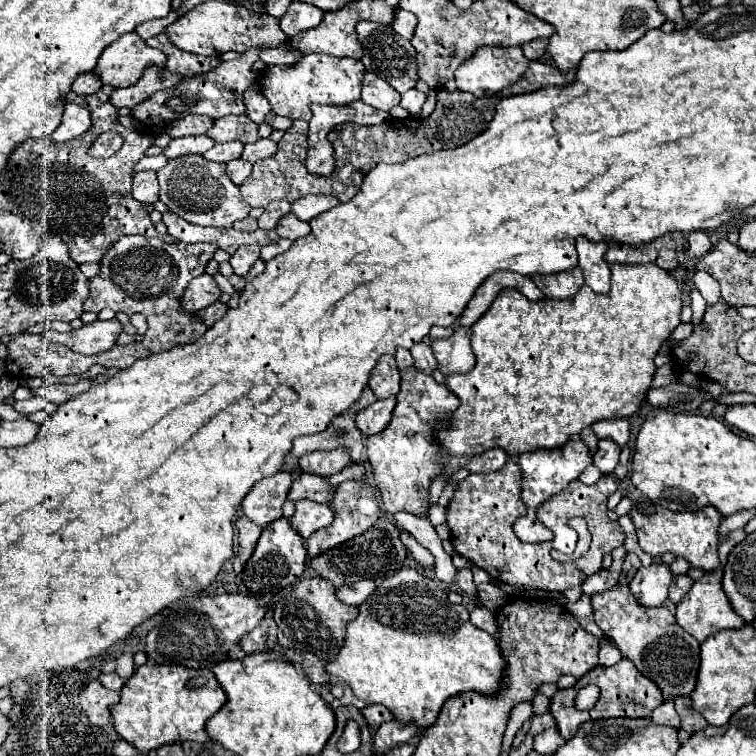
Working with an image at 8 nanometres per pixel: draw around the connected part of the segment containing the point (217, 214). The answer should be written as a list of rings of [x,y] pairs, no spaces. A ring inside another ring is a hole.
[[[183,155],[177,159],[169,159],[163,169],[157,171],[159,177],[159,199],[185,221],[197,225],[217,225],[231,227],[235,221],[245,219],[251,211],[249,203],[241,197],[239,187],[227,177],[225,165],[207,161],[201,155]]]

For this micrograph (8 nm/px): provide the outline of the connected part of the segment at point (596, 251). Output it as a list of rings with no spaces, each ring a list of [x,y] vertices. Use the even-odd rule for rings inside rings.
[[[585,237],[577,239],[577,253],[579,253],[579,269],[583,271],[585,283],[595,291],[595,293],[607,293],[609,291],[609,277],[611,269],[605,261],[605,251],[607,243],[593,243]]]

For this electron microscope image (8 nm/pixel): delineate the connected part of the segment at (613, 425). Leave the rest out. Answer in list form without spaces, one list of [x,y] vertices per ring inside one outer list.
[[[611,419],[611,421],[597,421],[591,425],[599,439],[613,439],[619,445],[629,441],[629,423],[627,419]]]

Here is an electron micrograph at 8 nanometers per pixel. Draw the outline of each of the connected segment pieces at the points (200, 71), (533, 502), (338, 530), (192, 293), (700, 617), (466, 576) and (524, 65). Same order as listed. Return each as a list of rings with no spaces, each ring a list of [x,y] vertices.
[[[157,35],[157,39],[153,41],[155,47],[159,47],[161,51],[167,51],[167,69],[185,77],[197,77],[197,75],[205,75],[211,69],[215,69],[221,59],[219,57],[203,57],[203,55],[193,55],[193,53],[181,53],[173,47],[173,43],[169,43],[169,39],[165,39],[165,35]]]
[[[567,441],[563,447],[549,449],[549,451],[533,451],[519,455],[519,465],[523,469],[523,501],[527,505],[527,513],[535,513],[535,509],[549,497],[563,491],[573,479],[581,475],[581,471],[593,463],[589,447],[579,441]]]
[[[345,481],[345,483],[339,483],[335,487],[335,493],[333,497],[327,501],[329,505],[337,505],[335,507],[335,519],[329,527],[321,529],[321,531],[315,531],[309,539],[307,539],[307,553],[309,557],[317,557],[321,555],[321,551],[327,551],[329,547],[335,547],[343,541],[349,541],[357,535],[361,535],[365,529],[369,529],[381,515],[381,509],[379,509],[379,499],[377,499],[377,491],[371,483],[367,481]]]
[[[203,273],[187,285],[187,289],[183,293],[183,307],[185,307],[185,311],[195,313],[195,311],[201,311],[201,309],[213,305],[219,297],[221,297],[221,289],[219,289],[217,281],[211,275]]]
[[[744,528],[738,529],[731,533],[727,538],[727,541],[723,542],[718,549],[719,559],[721,566],[717,571],[713,573],[705,573],[701,579],[697,579],[693,583],[693,587],[689,589],[689,593],[685,595],[685,599],[681,599],[681,603],[677,605],[677,623],[689,633],[693,635],[699,643],[703,643],[711,633],[715,631],[721,631],[721,629],[739,629],[745,625],[745,621],[733,611],[725,591],[723,591],[723,585],[721,585],[721,579],[723,579],[724,565],[727,563],[727,558],[731,550],[745,539],[746,533]]]
[[[461,569],[461,571],[457,573],[457,587],[459,587],[463,593],[467,593],[467,597],[469,597],[471,601],[477,603],[477,589],[475,589],[473,575],[471,575],[469,569]]]
[[[481,47],[475,51],[475,55],[461,63],[455,71],[455,81],[457,81],[457,89],[459,91],[467,91],[473,93],[475,97],[491,97],[495,93],[499,93],[505,87],[511,87],[513,83],[517,83],[525,71],[529,69],[529,61],[523,55],[521,47]]]

